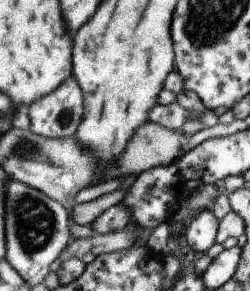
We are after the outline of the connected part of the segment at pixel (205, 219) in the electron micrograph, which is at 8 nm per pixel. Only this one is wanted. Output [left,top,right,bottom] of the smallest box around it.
[186,210,220,255]

